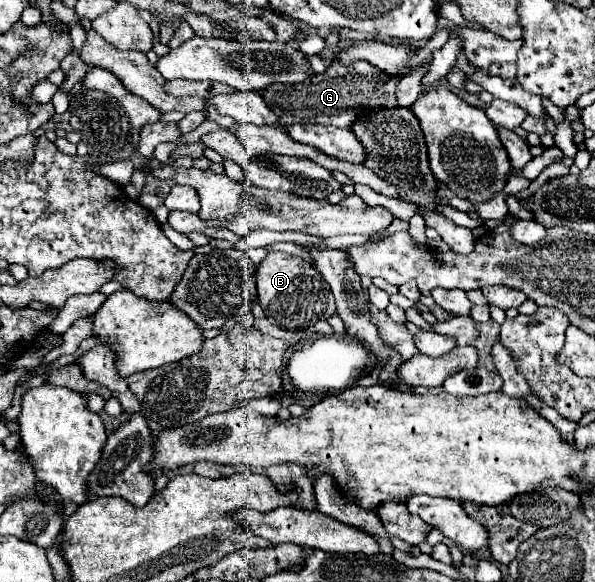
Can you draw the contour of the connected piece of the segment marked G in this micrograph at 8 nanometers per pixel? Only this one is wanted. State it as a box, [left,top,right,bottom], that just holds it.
[260,61,398,127]

